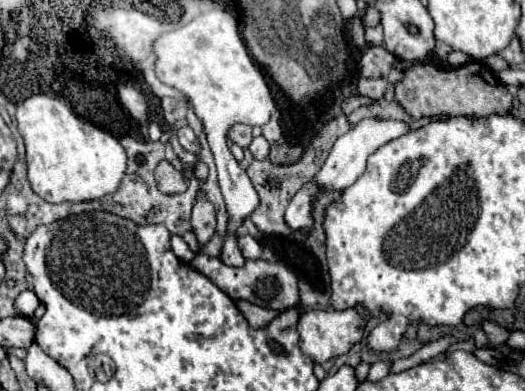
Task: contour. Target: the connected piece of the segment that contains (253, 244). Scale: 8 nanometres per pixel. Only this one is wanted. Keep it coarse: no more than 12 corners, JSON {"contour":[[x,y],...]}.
{"contour":[[239,236],[245,258],[261,258],[261,244],[255,238]]}

